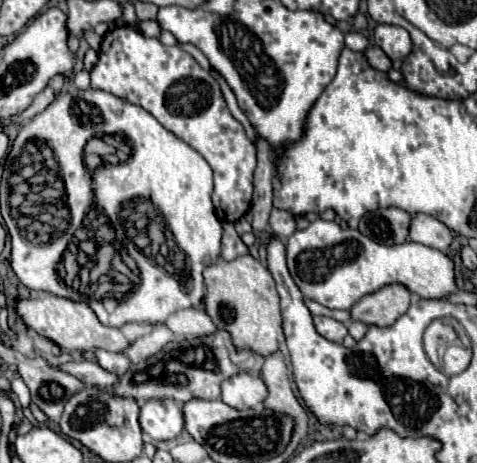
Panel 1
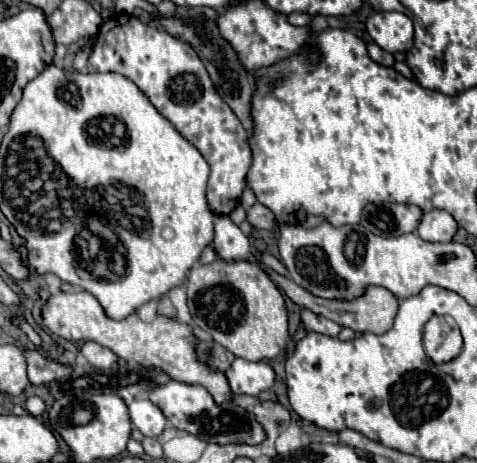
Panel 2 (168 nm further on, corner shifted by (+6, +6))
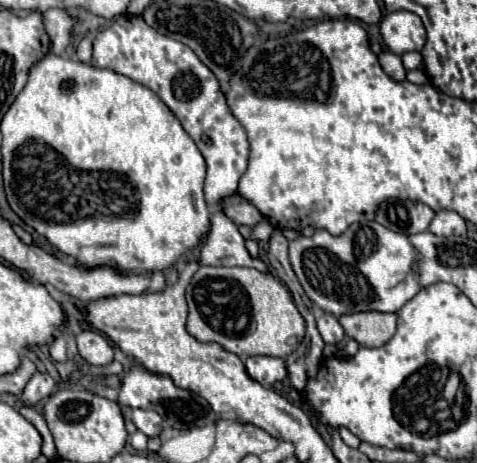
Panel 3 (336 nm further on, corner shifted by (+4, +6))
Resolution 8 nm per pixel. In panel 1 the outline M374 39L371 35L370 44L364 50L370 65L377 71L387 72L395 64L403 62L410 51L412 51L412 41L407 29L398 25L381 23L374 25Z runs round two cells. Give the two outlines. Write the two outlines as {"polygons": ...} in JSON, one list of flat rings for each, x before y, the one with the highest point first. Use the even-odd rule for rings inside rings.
{"polygons":[[[386,23,374,25,372,28,376,28,374,39,371,35,372,43,380,47,394,64,403,62,403,59,412,51,413,45,407,29]],[[370,44,363,52,370,65,377,71,387,72,395,66,394,62,386,56,386,53,374,44]]]}

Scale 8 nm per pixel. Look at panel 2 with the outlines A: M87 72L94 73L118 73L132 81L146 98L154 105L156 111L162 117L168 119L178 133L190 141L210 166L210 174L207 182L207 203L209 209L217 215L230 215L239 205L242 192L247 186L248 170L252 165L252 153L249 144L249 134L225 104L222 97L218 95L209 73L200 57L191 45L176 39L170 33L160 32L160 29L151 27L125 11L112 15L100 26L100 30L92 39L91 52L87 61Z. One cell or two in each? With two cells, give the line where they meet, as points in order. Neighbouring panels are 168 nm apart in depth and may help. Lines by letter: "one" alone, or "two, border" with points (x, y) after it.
A: one

